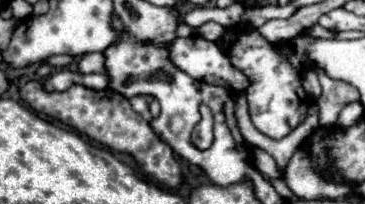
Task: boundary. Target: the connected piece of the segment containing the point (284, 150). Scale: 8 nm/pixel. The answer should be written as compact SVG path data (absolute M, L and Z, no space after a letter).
M314 104L314 106L310 106L310 110L308 110L308 118L306 118L294 132L290 132L290 134L288 134L286 138L282 138L282 140L272 140L272 138L264 136L264 134L254 127L251 119L250 130L244 132L244 134L250 136L248 144L266 150L266 152L276 160L278 172L284 174L284 168L286 168L286 164L290 162L290 156L292 156L294 150L300 146L300 142L304 142L304 140L310 136L310 132L312 132L316 126L318 126L318 106Z

